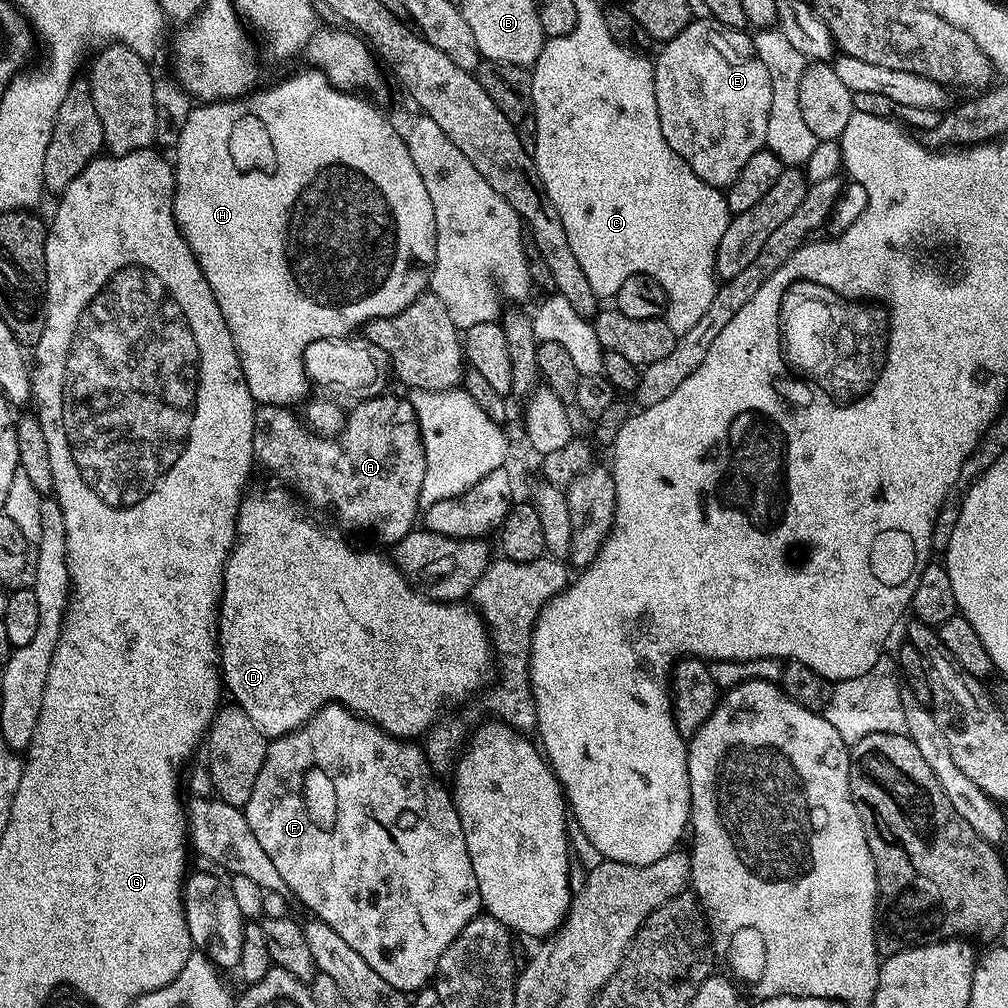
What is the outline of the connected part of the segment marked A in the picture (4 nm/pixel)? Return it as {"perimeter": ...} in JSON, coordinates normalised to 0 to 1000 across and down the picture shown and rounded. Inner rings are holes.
{"perimeter":[[[369,391],[364,395],[358,396],[353,406],[344,410],[341,418],[341,424],[332,433],[314,432],[306,424],[297,412],[293,413],[289,404],[281,401],[260,401],[257,402],[252,411],[252,446],[250,451],[253,459],[258,460],[266,468],[271,468],[274,472],[279,472],[282,476],[294,476],[298,483],[298,488],[313,504],[329,503],[333,507],[333,512],[345,524],[366,524],[377,536],[382,536],[385,542],[391,542],[404,528],[410,527],[415,520],[415,509],[418,507],[417,487],[419,486],[419,474],[423,470],[423,450],[421,449],[421,439],[417,434],[417,424],[413,418],[413,412],[409,406],[406,396],[397,393],[377,393],[378,391]]]}

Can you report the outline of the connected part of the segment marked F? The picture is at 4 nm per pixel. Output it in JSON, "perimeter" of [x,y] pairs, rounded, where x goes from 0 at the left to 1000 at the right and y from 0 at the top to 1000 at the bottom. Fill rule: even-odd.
{"perimeter":[[[324,698],[321,702],[314,704],[307,714],[301,718],[299,722],[293,726],[285,726],[283,730],[275,730],[267,737],[266,747],[260,756],[260,764],[256,764],[256,772],[252,776],[252,784],[248,787],[248,796],[244,796],[241,802],[244,815],[248,815],[248,823],[252,823],[252,831],[256,831],[257,837],[260,838],[260,843],[264,843],[265,849],[268,850],[268,855],[272,855],[272,863],[276,863],[276,867],[280,867],[280,875],[283,882],[288,886],[291,885],[304,900],[310,904],[309,908],[314,913],[323,915],[335,927],[335,931],[339,931],[348,938],[350,942],[355,942],[355,946],[359,946],[359,950],[363,950],[363,954],[367,958],[367,962],[372,962],[378,970],[383,970],[383,974],[387,974],[387,978],[391,978],[396,984],[402,986],[412,986],[422,979],[432,969],[433,959],[438,950],[438,946],[446,938],[446,935],[450,935],[450,931],[454,931],[454,927],[458,927],[458,923],[463,919],[471,909],[477,908],[478,898],[476,888],[474,887],[474,871],[470,871],[470,859],[466,859],[466,847],[462,843],[462,831],[458,827],[458,815],[452,807],[452,800],[449,797],[449,791],[446,789],[445,783],[439,782],[436,778],[434,767],[430,766],[429,759],[425,757],[425,752],[422,743],[416,742],[416,737],[410,736],[405,732],[389,730],[386,726],[381,726],[375,718],[370,718],[367,714],[362,714],[361,711],[353,709],[352,706],[345,702],[340,702],[338,698]]]}

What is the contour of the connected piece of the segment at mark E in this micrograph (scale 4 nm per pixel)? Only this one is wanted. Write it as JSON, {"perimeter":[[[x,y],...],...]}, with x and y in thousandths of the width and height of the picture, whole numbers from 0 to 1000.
{"perimeter":[[[705,18],[697,19],[688,19],[687,23],[681,26],[681,30],[677,30],[677,34],[656,47],[659,49],[656,50],[655,57],[650,57],[649,60],[649,97],[653,101],[653,121],[657,121],[657,133],[661,141],[665,141],[665,149],[672,151],[685,165],[685,169],[688,169],[688,173],[696,177],[696,181],[718,188],[730,180],[732,173],[736,173],[736,165],[740,165],[740,161],[744,161],[744,157],[748,157],[748,153],[755,151],[760,144],[760,129],[764,117],[764,73],[760,70],[760,65],[756,65],[756,58],[752,58],[746,45],[746,36],[741,31],[716,26],[716,22]]]}

